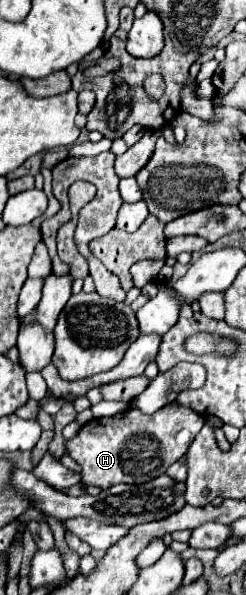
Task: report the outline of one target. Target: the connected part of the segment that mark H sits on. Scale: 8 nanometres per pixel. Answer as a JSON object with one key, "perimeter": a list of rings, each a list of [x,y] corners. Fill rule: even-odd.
{"perimeter":[[[165,405],[159,411],[145,415],[137,407],[129,407],[115,417],[93,419],[67,441],[67,453],[81,465],[81,477],[87,485],[109,489],[117,483],[147,483],[167,471],[171,463],[181,459],[195,435],[201,431],[203,419],[199,413],[181,407]]]}

